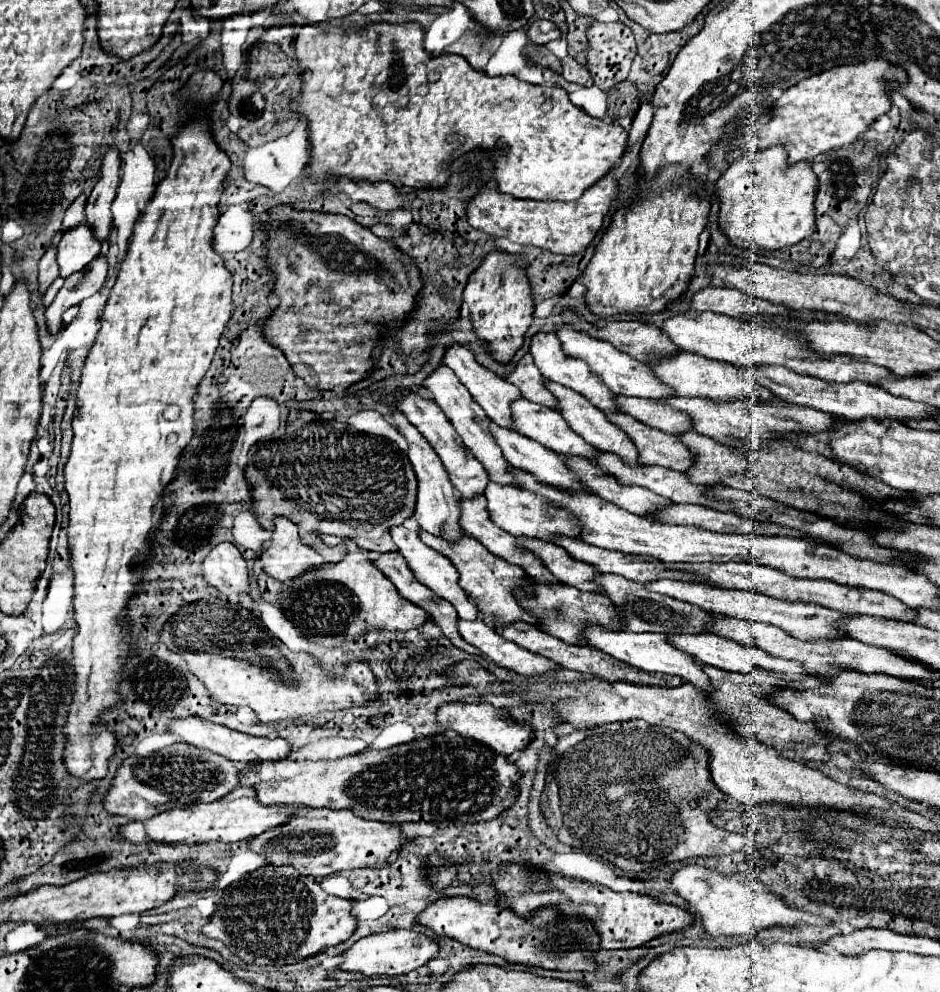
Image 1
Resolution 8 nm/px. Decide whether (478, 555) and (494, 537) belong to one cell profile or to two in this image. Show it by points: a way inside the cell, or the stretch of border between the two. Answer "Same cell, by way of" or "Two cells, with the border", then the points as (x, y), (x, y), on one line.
Two cells, with the border (464, 535), (473, 536), (489, 552), (492, 552), (499, 558), (503, 558), (509, 564), (521, 566), (526, 572), (526, 577)

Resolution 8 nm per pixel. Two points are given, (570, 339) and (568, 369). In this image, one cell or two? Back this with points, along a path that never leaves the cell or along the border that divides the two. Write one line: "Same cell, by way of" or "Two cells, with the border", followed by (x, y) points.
Two cells, with the border (555, 334), (561, 343), (562, 351), (567, 356), (570, 356), (570, 359), (586, 363), (586, 367), (589, 367), (589, 370), (595, 375)

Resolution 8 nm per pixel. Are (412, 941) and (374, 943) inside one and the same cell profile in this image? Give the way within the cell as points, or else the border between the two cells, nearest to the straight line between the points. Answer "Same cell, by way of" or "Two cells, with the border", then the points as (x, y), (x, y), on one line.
Same cell, by way of (393, 940)

